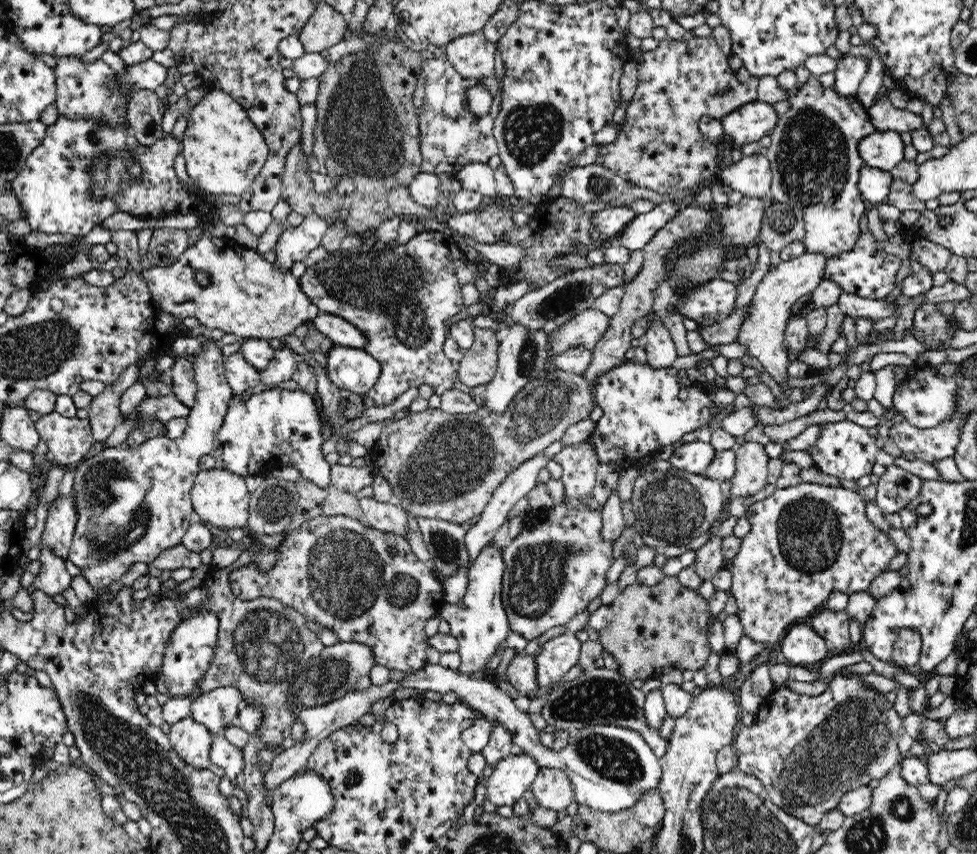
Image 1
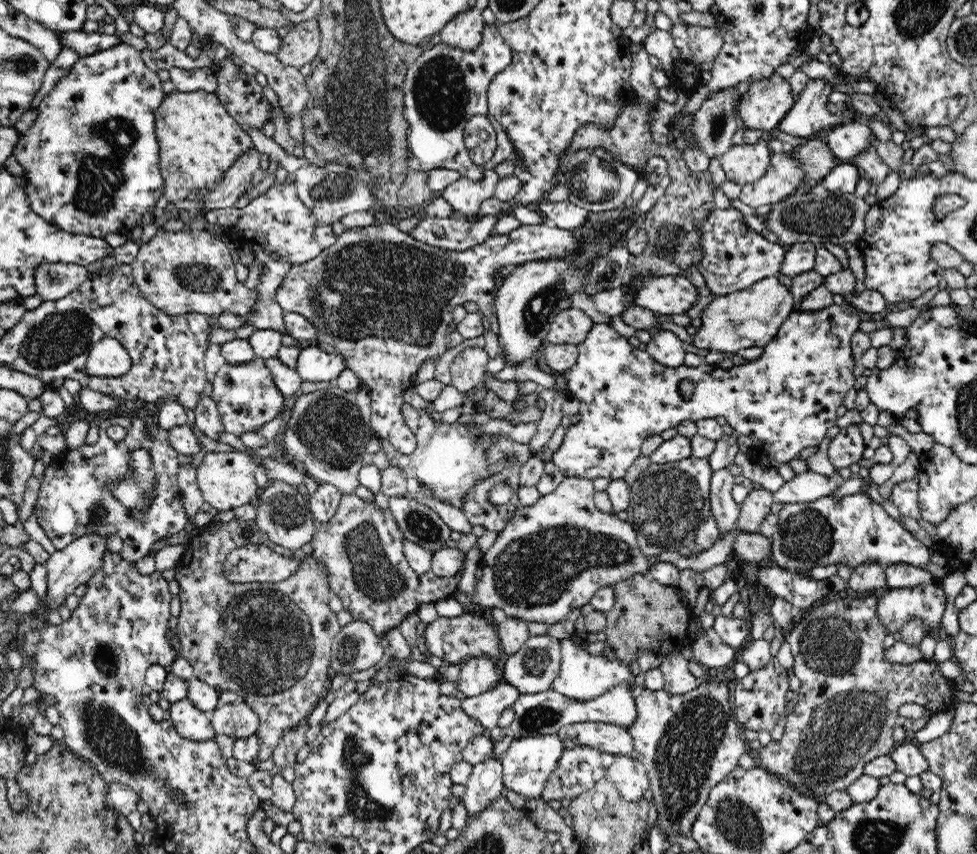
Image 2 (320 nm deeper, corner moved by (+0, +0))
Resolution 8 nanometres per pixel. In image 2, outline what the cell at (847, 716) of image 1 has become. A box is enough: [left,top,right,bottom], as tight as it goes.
[756,594,956,799]

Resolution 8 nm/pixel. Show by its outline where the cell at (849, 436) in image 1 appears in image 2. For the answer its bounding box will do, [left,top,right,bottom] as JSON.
[827,424,866,469]

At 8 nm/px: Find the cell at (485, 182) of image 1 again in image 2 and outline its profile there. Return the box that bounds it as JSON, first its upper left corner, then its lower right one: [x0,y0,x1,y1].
[441,170,499,221]

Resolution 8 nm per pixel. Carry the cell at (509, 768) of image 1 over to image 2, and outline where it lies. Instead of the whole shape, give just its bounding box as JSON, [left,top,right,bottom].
[501,734,565,799]

